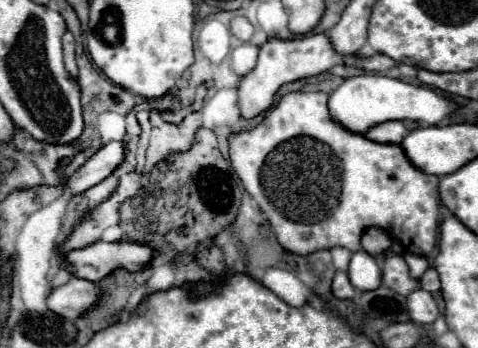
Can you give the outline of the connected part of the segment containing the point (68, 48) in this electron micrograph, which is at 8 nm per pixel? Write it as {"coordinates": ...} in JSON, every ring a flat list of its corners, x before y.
{"coordinates":[[67,31,63,35,63,55,65,55,65,67,67,71,77,77,77,63,75,63,75,39,73,35]]}

